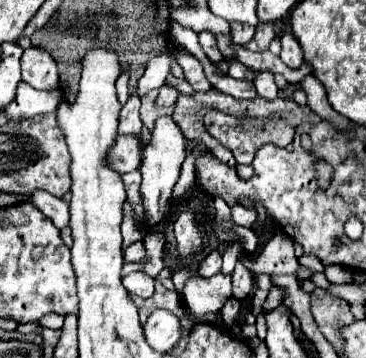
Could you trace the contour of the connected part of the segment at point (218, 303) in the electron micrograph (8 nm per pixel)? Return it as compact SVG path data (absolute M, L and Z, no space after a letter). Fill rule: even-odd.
M216 274L212 278L192 278L184 286L186 314L192 324L198 324L198 318L208 312L218 312L232 298L232 278Z

